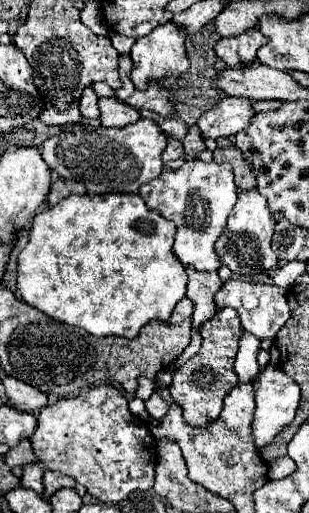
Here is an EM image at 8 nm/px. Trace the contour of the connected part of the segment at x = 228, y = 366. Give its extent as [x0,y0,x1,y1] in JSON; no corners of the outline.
[169,308,243,428]

